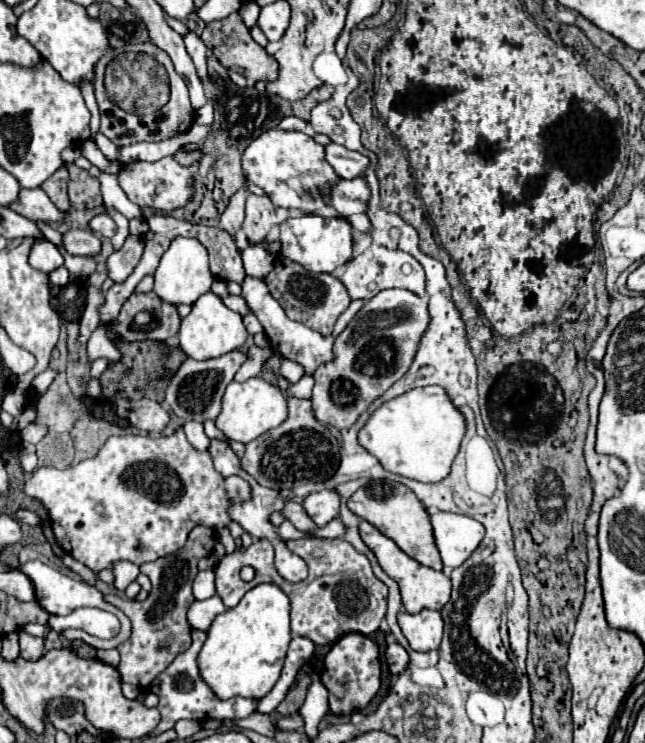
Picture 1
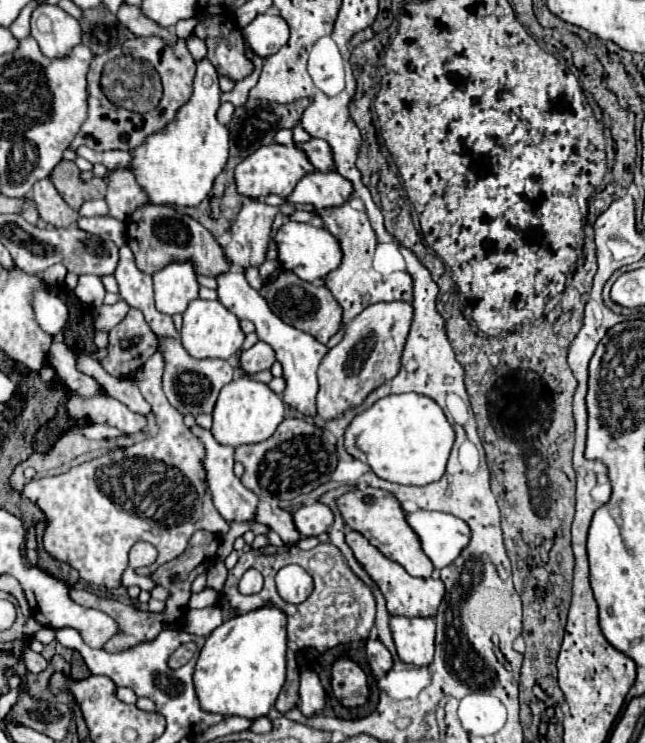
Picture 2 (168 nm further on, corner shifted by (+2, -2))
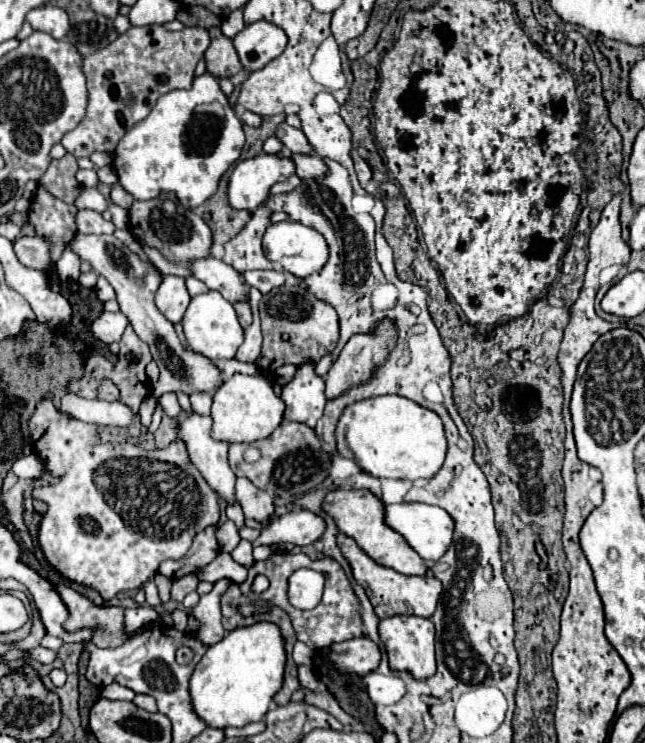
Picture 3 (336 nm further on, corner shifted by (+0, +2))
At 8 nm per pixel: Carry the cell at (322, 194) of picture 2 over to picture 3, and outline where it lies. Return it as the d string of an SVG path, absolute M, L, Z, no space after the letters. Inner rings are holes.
M292 155L296 163L296 175L300 179L320 179L328 175L328 167L318 155Z

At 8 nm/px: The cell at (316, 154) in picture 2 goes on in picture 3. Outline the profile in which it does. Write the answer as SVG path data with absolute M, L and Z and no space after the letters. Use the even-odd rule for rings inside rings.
M280 123L280 127L276 129L276 137L292 151L292 153L300 153L300 155L316 155L314 147L310 145L310 141L306 139L306 135L302 133L302 129L294 129L288 123Z

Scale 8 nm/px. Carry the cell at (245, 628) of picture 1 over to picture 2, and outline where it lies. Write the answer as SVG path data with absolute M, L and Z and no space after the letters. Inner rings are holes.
M262 607L224 621L202 647L194 687L200 707L224 717L266 717L286 679L286 615L276 607Z

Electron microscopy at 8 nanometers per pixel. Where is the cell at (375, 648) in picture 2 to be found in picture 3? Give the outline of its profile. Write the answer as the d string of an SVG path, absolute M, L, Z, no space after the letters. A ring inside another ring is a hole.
M358 637L358 639L348 639L344 643L336 643L332 645L330 653L330 661L336 663L336 667L342 673L358 677L376 671L380 665L380 657L382 653L370 637Z

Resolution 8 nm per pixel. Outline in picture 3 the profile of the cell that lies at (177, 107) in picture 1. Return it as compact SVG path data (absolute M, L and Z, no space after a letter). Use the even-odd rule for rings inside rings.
M148 25L148 27L130 27L126 33L122 33L116 41L112 41L108 47L86 55L82 61L82 71L88 79L88 109L86 117L80 121L76 129L72 129L68 135L64 135L62 145L68 153L74 157L90 157L94 151L106 151L112 153L118 145L118 141L140 121L148 117L156 101L174 89L188 89L194 81L194 69L200 57L204 55L206 47L210 43L208 31L202 27L184 27L182 31L168 31L164 25Z

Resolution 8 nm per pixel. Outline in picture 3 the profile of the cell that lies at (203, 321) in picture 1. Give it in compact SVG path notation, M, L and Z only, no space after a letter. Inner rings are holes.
M208 291L204 295L192 297L192 301L186 309L186 315L182 319L182 325L184 325L184 335L188 341L188 347L196 353L202 353L204 357L208 357L212 361L232 359L244 341L244 331L238 323L232 303L228 303L218 291Z

